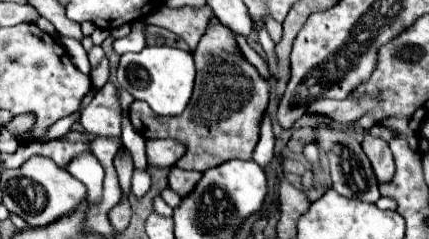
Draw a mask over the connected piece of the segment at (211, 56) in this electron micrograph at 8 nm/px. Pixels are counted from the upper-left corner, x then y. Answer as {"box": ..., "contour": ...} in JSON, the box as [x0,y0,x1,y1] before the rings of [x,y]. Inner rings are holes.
{"box":[129,19,269,171],"contour":[[[213,19],[209,31],[193,53],[197,65],[195,91],[181,115],[159,117],[143,101],[133,101],[129,117],[133,127],[145,139],[171,137],[187,145],[187,155],[177,163],[181,169],[207,171],[229,159],[251,159],[251,153],[259,141],[259,119],[269,103],[269,83],[257,73],[257,69],[245,61],[239,53],[235,35]]]}

